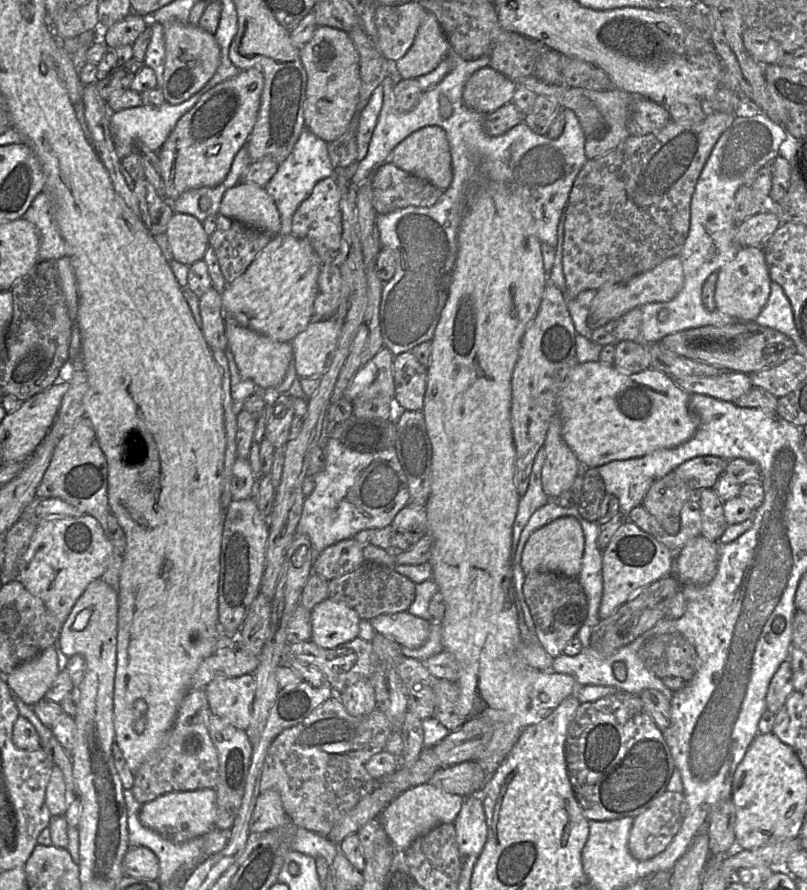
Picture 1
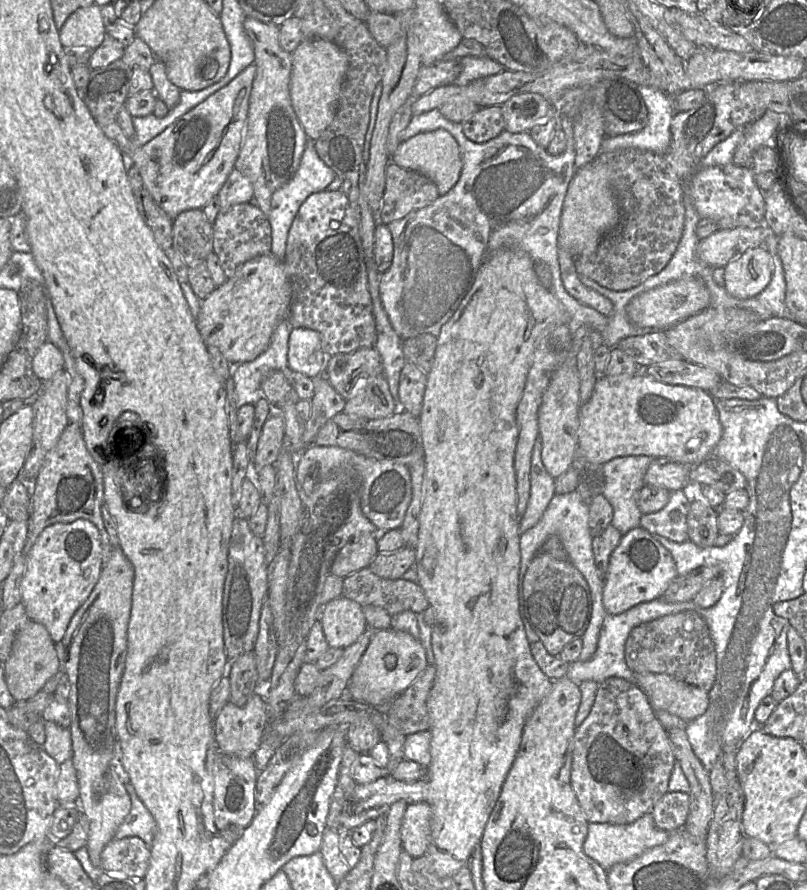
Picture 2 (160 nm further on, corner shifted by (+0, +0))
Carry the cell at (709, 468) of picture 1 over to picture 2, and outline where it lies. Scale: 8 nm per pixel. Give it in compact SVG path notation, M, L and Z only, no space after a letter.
M666 458L653 459L644 476L644 485L662 487L670 492L682 490L690 483L691 467Z

